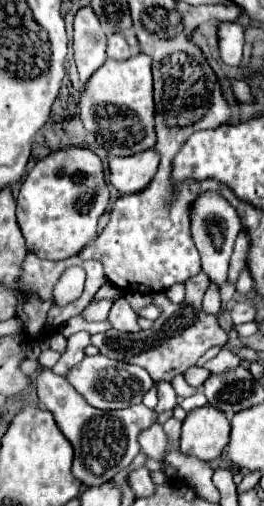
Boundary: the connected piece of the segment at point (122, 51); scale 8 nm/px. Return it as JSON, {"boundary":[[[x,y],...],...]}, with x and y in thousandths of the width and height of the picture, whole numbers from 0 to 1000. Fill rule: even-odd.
{"boundary":[[[428,65],[405,81],[405,109],[420,117],[481,117],[496,105],[489,105],[489,89],[473,81],[473,73],[458,65]]]}

